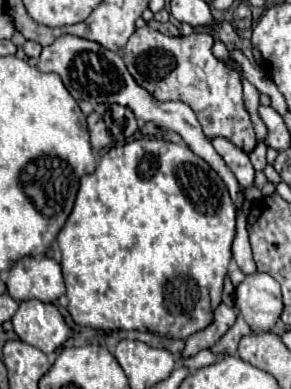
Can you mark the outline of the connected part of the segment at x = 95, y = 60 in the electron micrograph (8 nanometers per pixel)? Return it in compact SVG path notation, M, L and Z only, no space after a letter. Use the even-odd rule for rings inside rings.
M59 36L51 46L45 46L41 56L39 56L39 64L37 68L41 72L55 72L61 76L65 88L69 90L69 94L75 100L87 100L91 104L121 104L133 110L133 114L141 120L141 122L155 122L157 126L163 126L167 130L177 132L185 144L197 154L201 156L225 182L225 186L229 188L231 200L235 202L235 208L239 210L239 206L243 206L243 190L239 190L239 182L235 182L235 176L231 174L231 170L227 170L227 164L223 162L223 158L219 158L217 150L211 146L211 140L203 134L201 124L195 116L195 112L185 104L185 102L159 102L153 94L149 94L147 90L143 90L143 86L139 86L135 82L135 78L131 78L123 58L103 46L99 46L97 42L79 38L79 36Z

